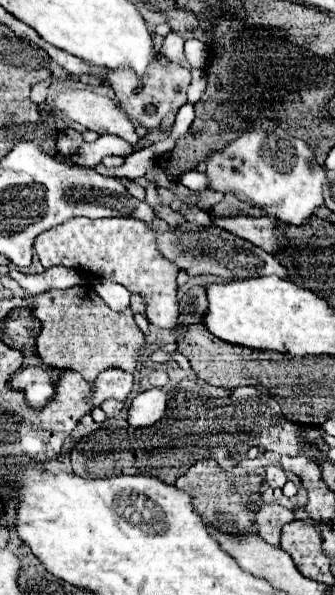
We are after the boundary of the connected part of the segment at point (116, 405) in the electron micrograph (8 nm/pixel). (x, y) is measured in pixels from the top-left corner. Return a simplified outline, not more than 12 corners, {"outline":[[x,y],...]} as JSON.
{"outline":[[106,400],[100,408],[108,418],[120,414],[124,402],[120,400]]}

